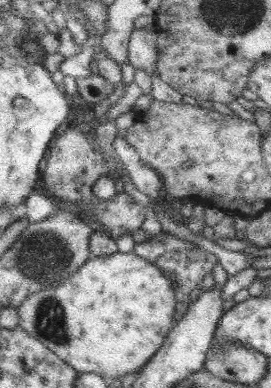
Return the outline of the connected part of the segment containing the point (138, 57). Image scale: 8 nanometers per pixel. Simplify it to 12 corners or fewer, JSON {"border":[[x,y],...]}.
{"border":[[136,27],[128,58],[150,76],[157,62],[157,39],[151,28]]}

